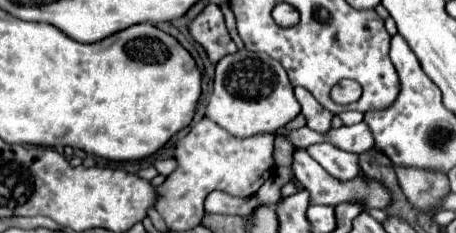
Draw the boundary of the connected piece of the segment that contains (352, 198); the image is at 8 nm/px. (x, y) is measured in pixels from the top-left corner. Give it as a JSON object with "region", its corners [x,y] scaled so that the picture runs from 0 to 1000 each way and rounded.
{"region":[[[647,644],[643,652],[643,747],[647,764],[682,824],[682,876],[713,876],[713,884],[739,884],[748,867],[792,867],[805,893],[849,893],[857,867],[857,841],[849,824],[849,807],[814,764],[774,764],[765,781],[743,781],[730,755],[721,755],[669,644]]]}

